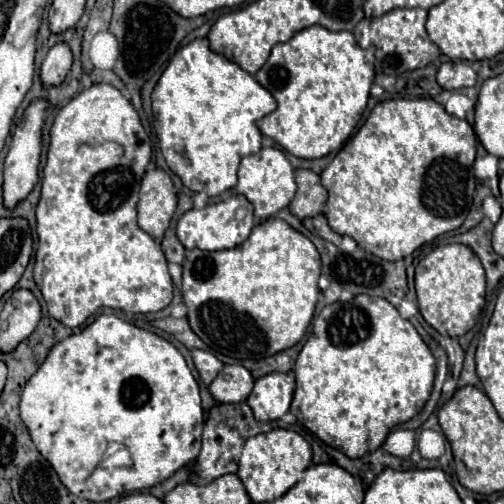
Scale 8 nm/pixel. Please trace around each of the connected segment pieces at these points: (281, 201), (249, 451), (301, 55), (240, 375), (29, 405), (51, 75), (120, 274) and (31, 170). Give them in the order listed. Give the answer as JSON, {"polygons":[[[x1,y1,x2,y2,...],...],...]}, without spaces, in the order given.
{"polygons":[[[270,146,262,148,258,154,250,154,242,158,234,192,246,196,254,206,254,216,262,220,286,208,296,194,296,182,294,182,294,168,286,158,285,152,277,146]],[[276,428,266,434,248,438,238,462,238,478,242,480,252,502,270,502,286,494,312,462,310,444,294,430]],[[310,26,300,30,288,42,276,44,266,64,256,72,256,80,278,102,274,112,256,122,260,132,276,140,284,150,298,158,322,158,334,150,340,150,362,118,370,96,370,86,374,82,374,48,360,48,352,32,330,32,324,26]],[[228,364,210,384,210,392,217,403,239,403,252,392,254,378,241,364]],[[100,314,92,324,88,324,82,332,72,334,58,342,42,362,42,366,36,370,36,374,26,382,22,396,20,396,20,418,28,428,28,434,32,442,36,444,38,452,50,462,54,472,60,476,62,484,76,496,92,502,104,502,112,500,122,494,130,492,140,492,146,488,156,486,158,482,170,478,176,470,186,466,190,460,194,460,200,452,200,436,204,428,204,410,200,404,200,392,198,392,198,382,194,380,184,356,164,338,158,334,152,334,144,328,138,328,134,324,128,324,126,320,120,320,114,314]],[[56,44,46,54,42,68,40,68,40,80,44,86,58,86,66,78,68,70,72,66,72,54,66,44]],[[94,84,74,96,54,118,50,130,48,160,42,178,42,196,36,206,36,264,34,282,38,284,48,314,58,322,76,328,98,308,126,310,134,314,158,312,172,300,172,280,168,262,156,240,136,224,136,204,140,180,152,156,150,138,132,104,110,84]],[[34,100,22,120,16,124,14,134,12,134,12,142,4,160,4,208,14,210,34,188,34,184,38,182,38,164,40,164,40,150,42,150,42,140,40,140,40,132,42,132,42,124,44,124,44,114,46,114,48,104,44,100]]]}

